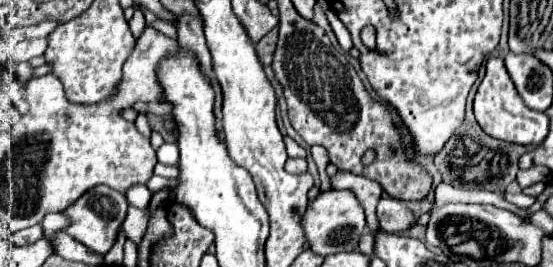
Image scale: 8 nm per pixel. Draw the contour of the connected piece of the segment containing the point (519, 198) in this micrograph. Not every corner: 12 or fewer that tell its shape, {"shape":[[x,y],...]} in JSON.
{"shape":[[504,192],[504,198],[521,208],[531,207],[537,197]]}

